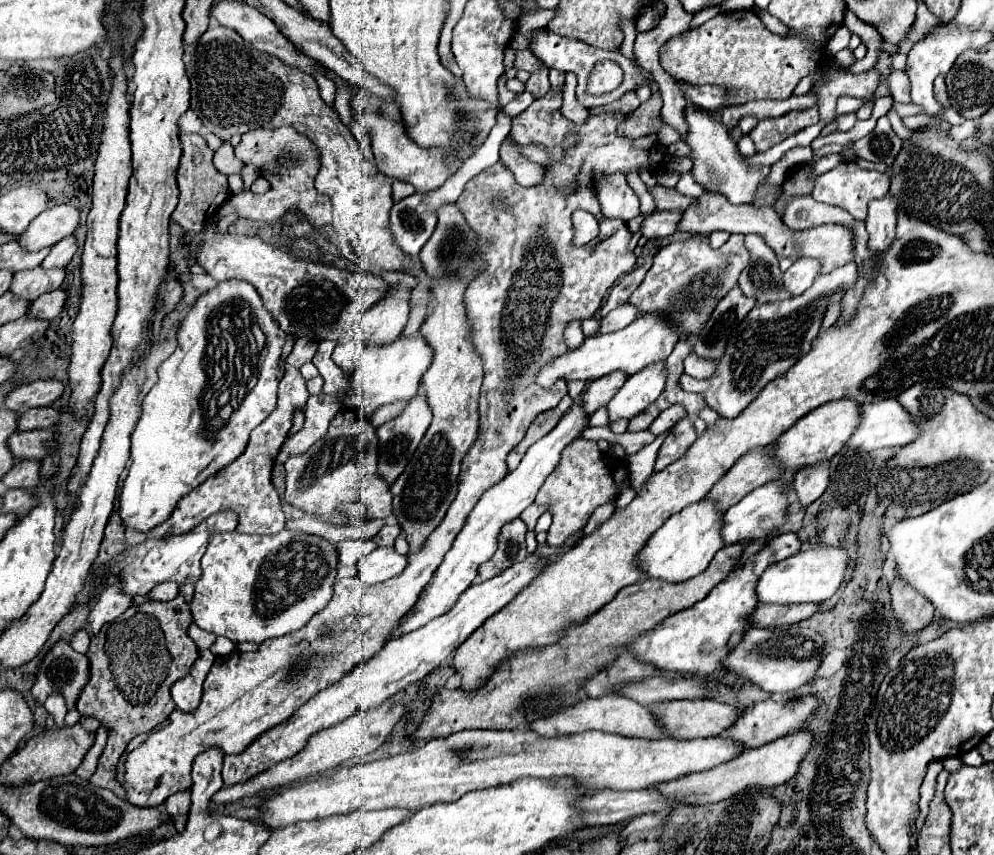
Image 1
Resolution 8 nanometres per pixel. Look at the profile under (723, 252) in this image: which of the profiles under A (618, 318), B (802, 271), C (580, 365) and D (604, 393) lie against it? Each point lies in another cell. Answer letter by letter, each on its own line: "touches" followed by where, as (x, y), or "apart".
A: touches (635, 305)
B: apart
C: touches (666, 316)
D: apart

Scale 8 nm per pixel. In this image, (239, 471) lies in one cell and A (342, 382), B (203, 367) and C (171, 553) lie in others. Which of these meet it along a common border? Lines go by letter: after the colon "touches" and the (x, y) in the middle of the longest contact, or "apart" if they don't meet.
A: touches (315, 352)
B: touches (242, 451)
C: touches (199, 524)

